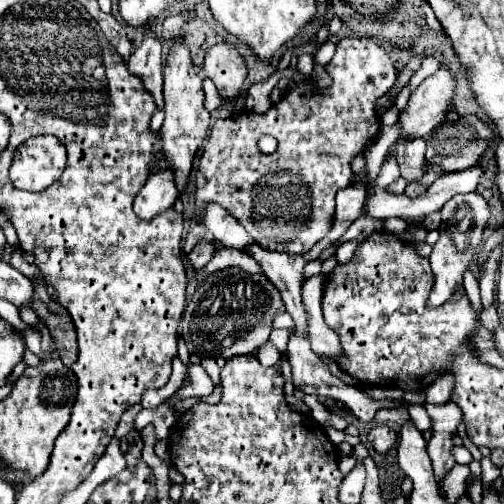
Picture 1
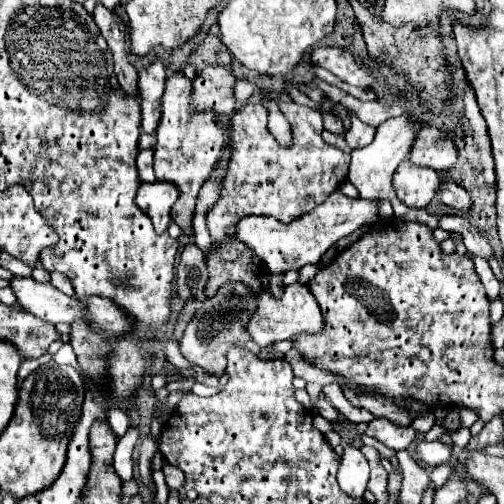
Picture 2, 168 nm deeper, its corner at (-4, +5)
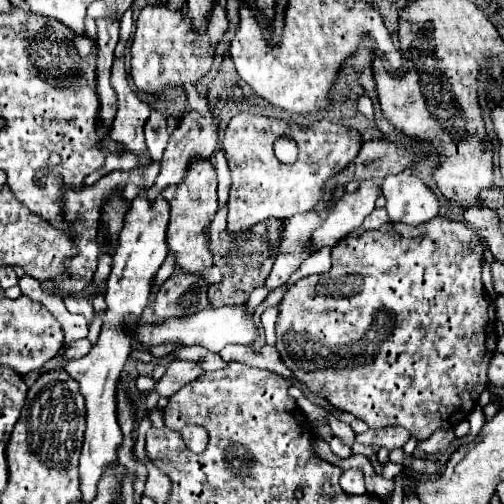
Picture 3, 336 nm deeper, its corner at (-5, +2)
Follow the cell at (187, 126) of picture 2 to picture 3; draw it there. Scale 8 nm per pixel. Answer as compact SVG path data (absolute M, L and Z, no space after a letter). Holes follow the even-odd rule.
M195 156L185 170L185 178L179 184L167 186L163 196L169 198L171 204L171 220L167 228L167 244L177 254L177 266L187 272L201 274L205 268L213 264L211 252L207 248L207 226L211 224L217 206L217 170L209 158Z

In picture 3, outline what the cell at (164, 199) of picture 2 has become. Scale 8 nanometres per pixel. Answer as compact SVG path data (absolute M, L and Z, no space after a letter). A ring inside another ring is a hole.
M137 196L135 200L131 200L129 212L125 216L125 226L119 234L119 248L115 248L113 254L113 268L107 278L107 288L105 288L107 310L101 316L103 328L99 340L87 356L79 360L71 360L65 366L65 370L79 382L87 406L87 430L85 430L85 440L79 458L79 478L81 478L79 490L83 494L81 498L83 502L91 502L95 498L101 476L105 474L105 470L111 468L111 464L117 462L117 448L121 446L123 436L115 414L115 394L117 394L117 382L123 364L129 358L131 344L133 344L123 324L127 316L141 316L141 312L147 306L151 282L169 252L165 240L167 222L169 222L169 204L163 196L157 196L155 200Z

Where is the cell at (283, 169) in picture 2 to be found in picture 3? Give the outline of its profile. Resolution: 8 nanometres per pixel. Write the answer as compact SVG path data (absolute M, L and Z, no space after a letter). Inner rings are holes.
M239 114L231 118L221 142L233 176L227 204L227 234L235 236L251 230L255 224L267 218L285 220L299 212L311 210L321 200L325 182L339 176L355 160L361 148L355 136L357 132L349 132L349 128L331 124L327 120L321 120L311 128L299 128L269 116ZM281 134L297 140L299 158L293 164L281 164L273 154L273 140Z

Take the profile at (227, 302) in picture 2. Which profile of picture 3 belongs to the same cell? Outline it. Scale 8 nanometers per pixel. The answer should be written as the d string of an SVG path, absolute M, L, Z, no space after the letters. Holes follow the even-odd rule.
M171 360L171 364L167 366L165 376L157 382L155 390L163 396L169 398L175 390L183 388L185 384L191 384L193 380L197 380L203 374L203 368L199 362L183 362L183 360Z

